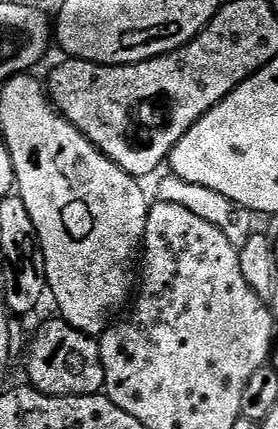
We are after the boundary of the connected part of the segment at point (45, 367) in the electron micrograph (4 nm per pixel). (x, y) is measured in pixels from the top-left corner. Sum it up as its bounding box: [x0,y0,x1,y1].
[27,320,104,396]

